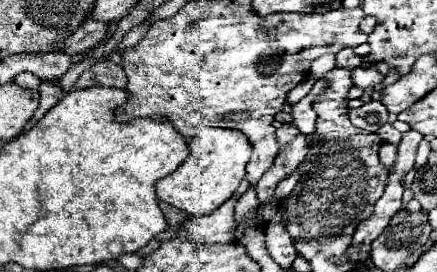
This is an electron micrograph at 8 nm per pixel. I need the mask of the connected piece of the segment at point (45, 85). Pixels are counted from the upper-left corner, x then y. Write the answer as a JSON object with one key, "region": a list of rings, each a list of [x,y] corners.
{"region":[[[41,79],[39,93],[41,93],[41,103],[39,103],[39,107],[35,109],[35,113],[33,113],[33,117],[29,119],[29,123],[23,127],[23,133],[27,133],[27,131],[61,99],[61,89],[59,89],[59,85],[53,83],[53,81],[47,81],[47,79]]]}

